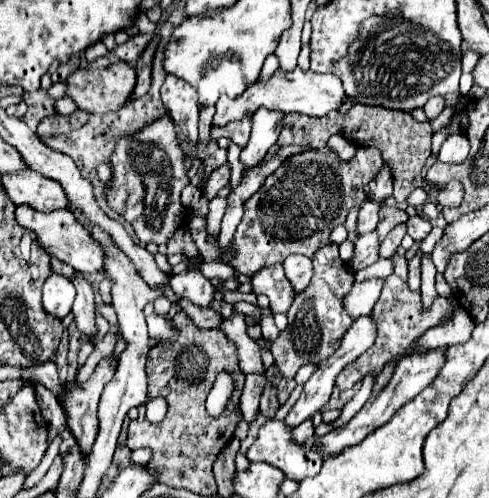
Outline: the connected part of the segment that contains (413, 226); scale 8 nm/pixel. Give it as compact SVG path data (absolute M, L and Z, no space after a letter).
M422 216L408 218L406 226L408 226L408 234L410 234L414 240L424 240L424 238L430 234L430 230L432 230L432 224L430 224L426 218L422 218Z

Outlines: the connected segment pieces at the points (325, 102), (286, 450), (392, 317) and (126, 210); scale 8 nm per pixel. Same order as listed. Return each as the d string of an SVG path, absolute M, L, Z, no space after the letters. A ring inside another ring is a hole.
M300 68L292 72L276 70L276 74L268 82L256 82L246 92L242 92L240 98L230 100L228 96L222 96L216 104L216 114L212 118L212 126L226 126L228 122L242 120L248 110L256 112L260 106L266 106L270 110L282 110L282 112L300 112L306 116L326 116L332 110L338 110L346 100L346 92L342 88L342 82L334 78L332 74L314 74L314 72L302 72Z
M268 420L260 432L246 458L250 462L268 462L280 468L286 478L302 482L308 476L320 472L324 462L314 448L306 450L304 444L292 440L294 428L286 428L282 420Z
M390 274L390 276L386 278L386 284L384 284L384 288L382 288L382 294L380 294L380 298L378 298L378 302L376 302L376 306L374 306L374 318L376 318L376 322L378 322L378 336L376 336L376 342L374 342L358 360L354 360L352 364L348 364L346 370L340 372L340 376L338 376L338 380L336 380L336 386L342 388L342 390L344 390L344 388L352 388L352 384L358 382L358 380L362 380L368 372L376 372L376 374L378 374L390 358L400 356L402 352L406 352L408 346L410 346L418 336L422 336L428 328L436 326L436 324L438 324L444 316L448 316L450 310L452 310L452 306L450 306L450 302L448 302L446 298L438 298L426 314L422 314L420 308L422 308L420 294L410 292L408 286L406 286L406 282L404 282L402 278L398 278L396 274Z
M170 118L156 120L138 134L122 138L112 154L114 178L108 184L108 202L132 224L144 244L164 244L180 226L180 216L186 210L180 202L180 192L188 184L182 160L184 152L176 140L174 122Z

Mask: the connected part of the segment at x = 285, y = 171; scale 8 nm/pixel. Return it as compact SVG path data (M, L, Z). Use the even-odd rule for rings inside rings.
M330 148L306 150L286 158L260 190L244 202L244 216L234 236L236 258L230 264L238 274L252 276L264 266L284 262L290 254L312 258L318 248L330 244L332 228L346 222L350 208L366 200L366 184L380 166L382 154L376 148L358 148L348 162L338 160Z

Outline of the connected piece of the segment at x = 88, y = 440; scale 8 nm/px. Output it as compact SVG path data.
M114 354L106 356L100 360L88 382L84 382L82 386L76 382L64 386L66 388L64 408L68 414L68 428L76 436L84 454L90 454L92 444L98 436L98 402L104 386L112 380L116 366L118 358Z

